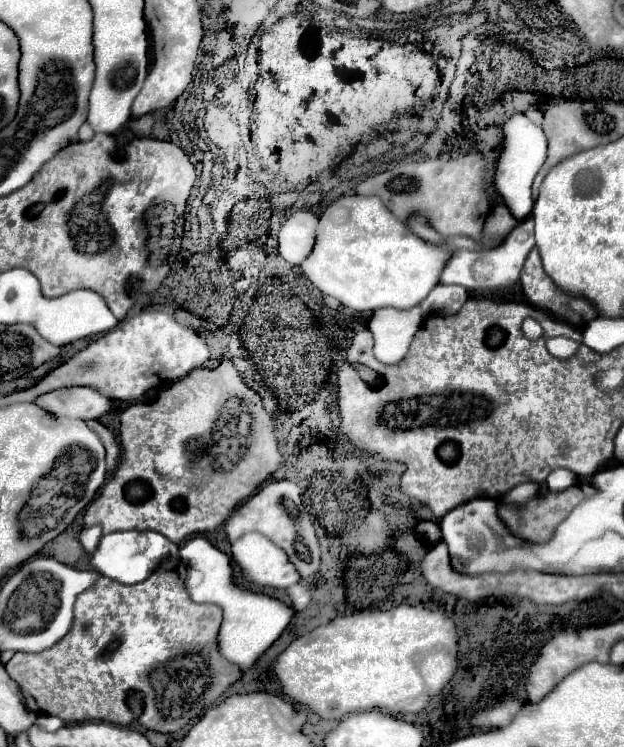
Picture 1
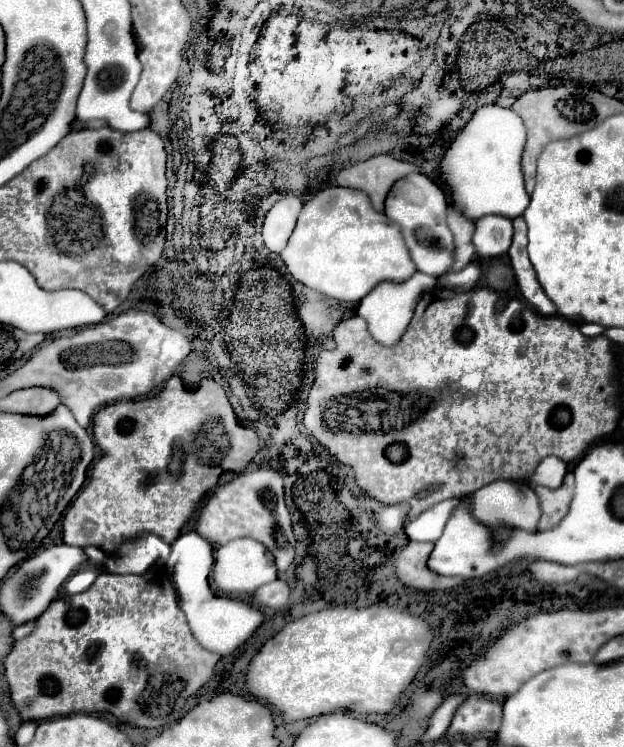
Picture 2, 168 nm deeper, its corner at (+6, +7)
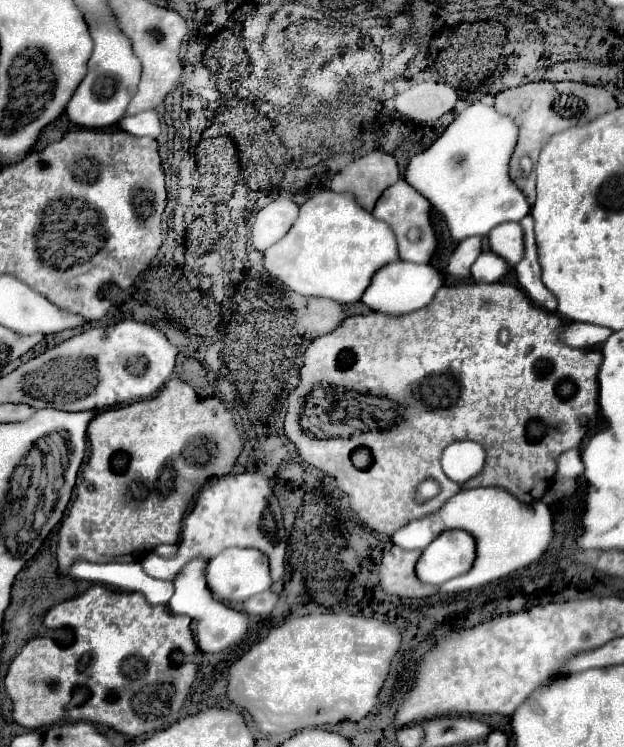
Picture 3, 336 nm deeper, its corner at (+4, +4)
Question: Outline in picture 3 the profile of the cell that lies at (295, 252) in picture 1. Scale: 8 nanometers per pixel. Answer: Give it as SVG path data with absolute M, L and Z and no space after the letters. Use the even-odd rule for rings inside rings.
M277 198L267 204L253 222L251 228L251 242L259 252L265 252L269 246L279 242L293 222L297 220L299 206L291 198Z

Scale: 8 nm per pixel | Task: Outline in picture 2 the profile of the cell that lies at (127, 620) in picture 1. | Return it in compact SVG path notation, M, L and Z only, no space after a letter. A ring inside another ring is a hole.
M101 573L87 591L77 593L77 595L65 595L65 597L61 595L59 599L55 599L51 603L51 607L47 607L47 611L39 617L37 629L31 635L27 635L25 639L15 641L13 651L5 659L5 679L7 679L9 689L11 689L11 699L19 707L19 713L21 713L23 721L31 721L31 719L41 721L41 719L49 719L49 717L55 717L55 715L71 715L71 713L105 713L107 711L107 713L113 713L121 723L129 723L129 725L135 725L135 727L157 729L157 727L163 727L163 725L169 725L169 723L175 723L175 721L181 719L185 701L199 687L203 687L211 679L217 661L219 661L219 655L203 649L195 641L195 637L191 635L185 613L179 609L177 595L175 595L167 577L147 579L147 577L137 577L137 575Z

